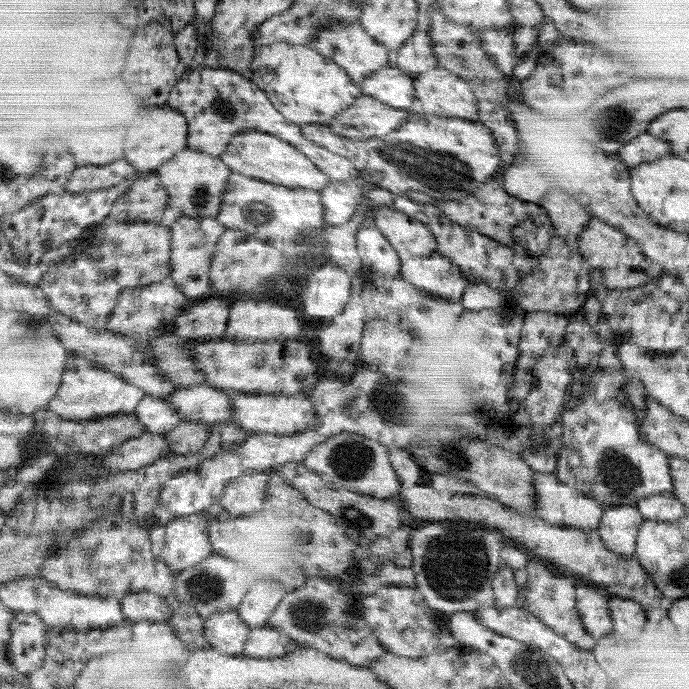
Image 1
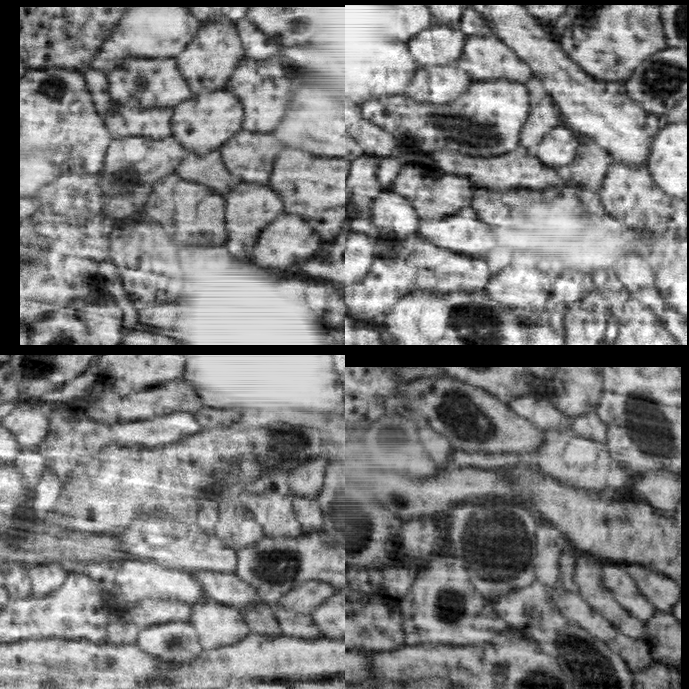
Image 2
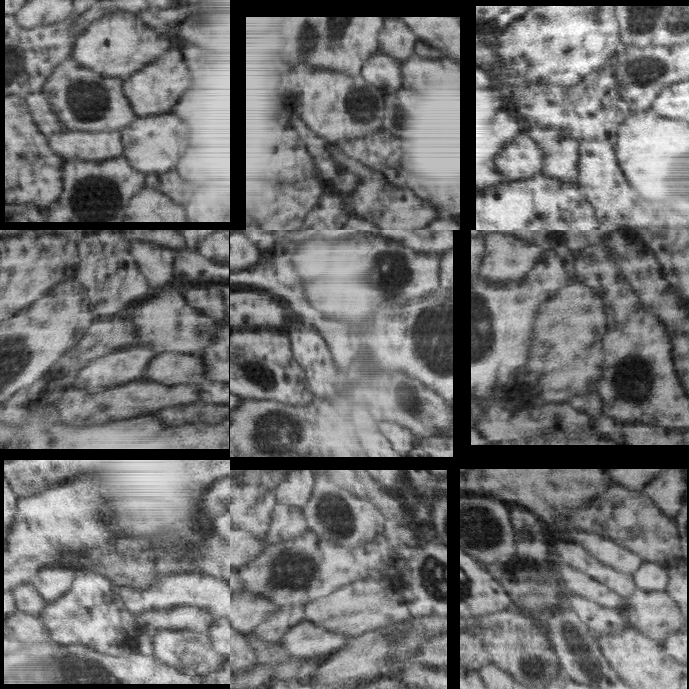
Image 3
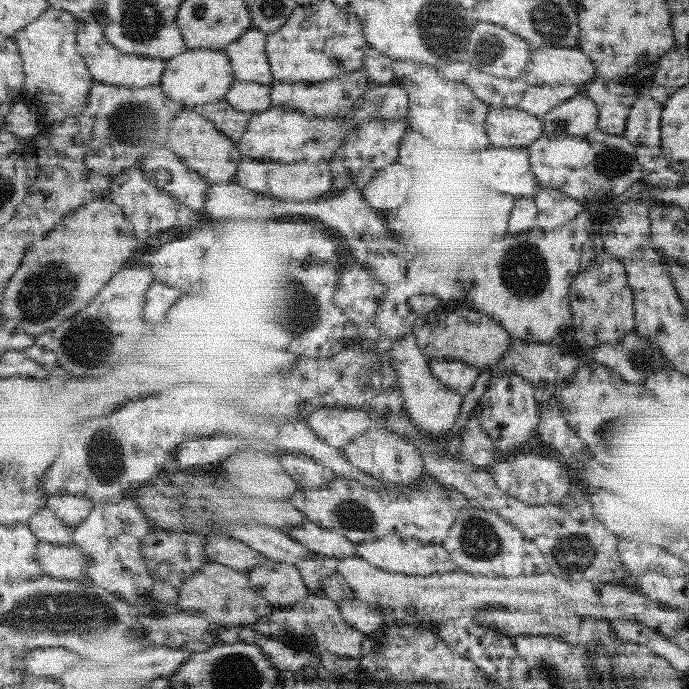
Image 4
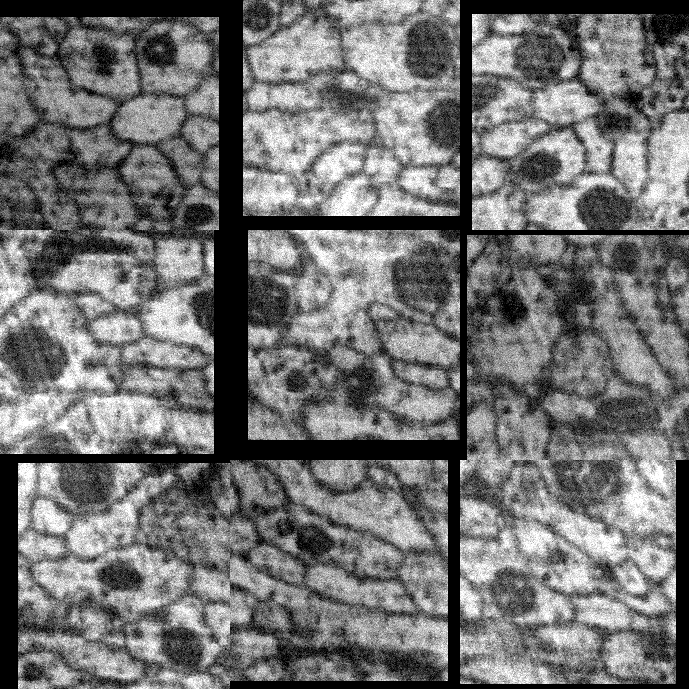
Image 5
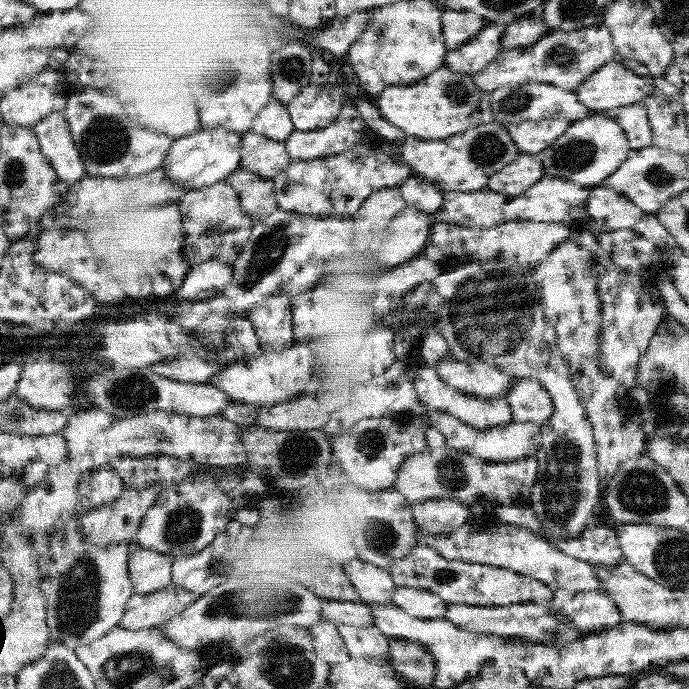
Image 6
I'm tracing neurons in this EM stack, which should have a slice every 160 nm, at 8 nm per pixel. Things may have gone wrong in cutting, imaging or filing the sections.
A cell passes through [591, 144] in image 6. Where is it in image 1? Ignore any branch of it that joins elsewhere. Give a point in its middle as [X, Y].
[525, 182]

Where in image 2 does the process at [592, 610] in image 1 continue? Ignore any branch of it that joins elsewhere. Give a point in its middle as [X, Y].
[617, 580]

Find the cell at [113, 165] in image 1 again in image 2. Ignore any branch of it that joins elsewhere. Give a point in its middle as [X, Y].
[133, 166]

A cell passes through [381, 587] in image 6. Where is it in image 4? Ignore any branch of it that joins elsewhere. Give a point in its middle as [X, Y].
[279, 515]

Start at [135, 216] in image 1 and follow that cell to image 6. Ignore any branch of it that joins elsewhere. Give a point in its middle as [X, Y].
[257, 196]

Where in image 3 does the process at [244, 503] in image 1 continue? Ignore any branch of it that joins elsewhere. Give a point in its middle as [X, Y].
[298, 488]

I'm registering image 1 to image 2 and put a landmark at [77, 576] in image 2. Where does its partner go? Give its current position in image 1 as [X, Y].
[30, 618]

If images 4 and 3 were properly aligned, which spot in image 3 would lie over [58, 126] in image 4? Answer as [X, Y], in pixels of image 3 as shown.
[25, 216]

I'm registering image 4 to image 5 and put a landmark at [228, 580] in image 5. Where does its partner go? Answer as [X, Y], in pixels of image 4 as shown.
[272, 558]

